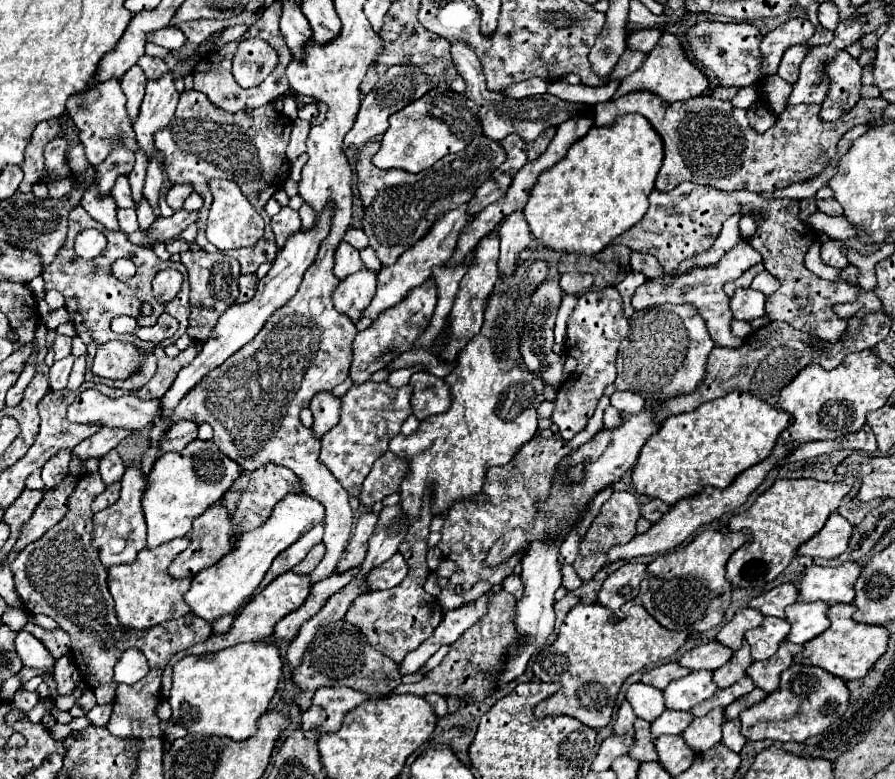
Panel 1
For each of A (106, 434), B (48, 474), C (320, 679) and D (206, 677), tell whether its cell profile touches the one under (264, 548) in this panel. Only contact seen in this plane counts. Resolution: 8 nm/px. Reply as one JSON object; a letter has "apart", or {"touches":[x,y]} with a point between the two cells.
{"A":"apart","B":"apart","C":"apart","D":"apart"}

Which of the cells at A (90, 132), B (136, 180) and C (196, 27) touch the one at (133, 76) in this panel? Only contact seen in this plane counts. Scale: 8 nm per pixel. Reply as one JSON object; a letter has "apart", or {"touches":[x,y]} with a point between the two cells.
{"A":{"touches":[125,102]},"B":"apart","C":"apart"}

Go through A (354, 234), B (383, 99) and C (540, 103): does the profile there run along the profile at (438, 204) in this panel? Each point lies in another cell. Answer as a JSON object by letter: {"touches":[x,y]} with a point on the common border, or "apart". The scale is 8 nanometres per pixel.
{"A":{"touches":[365,234]},"B":{"touches":[363,145]},"C":{"touches":[490,138]}}

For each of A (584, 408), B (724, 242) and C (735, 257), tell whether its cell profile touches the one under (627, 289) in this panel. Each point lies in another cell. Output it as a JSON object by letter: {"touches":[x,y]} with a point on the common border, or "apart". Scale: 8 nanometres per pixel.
{"A":{"touches":[621,303]},"B":"apart","C":{"touches":[633,293]}}

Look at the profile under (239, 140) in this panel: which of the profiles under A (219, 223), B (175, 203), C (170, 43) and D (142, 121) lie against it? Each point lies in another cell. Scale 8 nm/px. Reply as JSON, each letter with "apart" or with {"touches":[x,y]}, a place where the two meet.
{"A":{"touches":[212,201]},"B":{"touches":[186,182]},"C":"apart","D":{"touches":[163,129]}}

